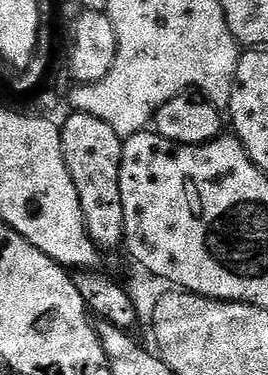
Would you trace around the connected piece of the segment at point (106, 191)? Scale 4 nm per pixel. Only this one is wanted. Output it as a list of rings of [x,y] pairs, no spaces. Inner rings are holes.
[[[80,111],[71,113],[59,127],[61,137],[61,153],[65,157],[65,165],[69,169],[69,177],[73,177],[73,185],[77,189],[77,197],[81,201],[81,213],[85,221],[85,229],[100,252],[115,251],[124,246],[123,230],[125,229],[125,213],[121,209],[121,157],[123,156],[123,140],[105,125],[105,121],[97,121],[97,117],[86,115]]]

